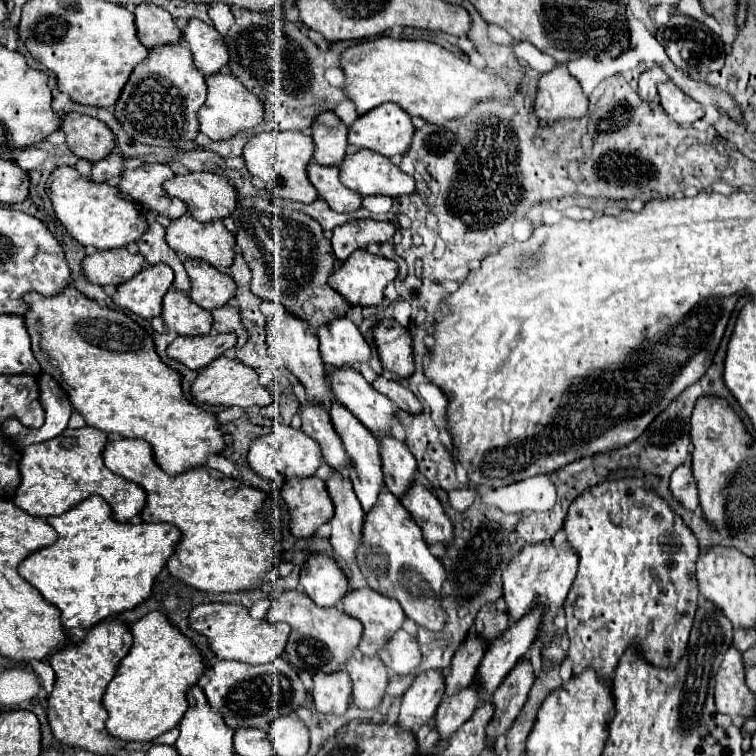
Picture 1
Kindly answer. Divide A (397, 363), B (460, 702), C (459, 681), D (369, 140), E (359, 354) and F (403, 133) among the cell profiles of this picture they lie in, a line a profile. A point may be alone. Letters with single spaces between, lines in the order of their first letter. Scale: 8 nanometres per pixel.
A
B
C
D F
E

